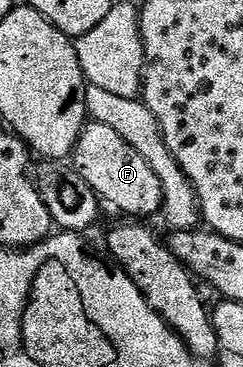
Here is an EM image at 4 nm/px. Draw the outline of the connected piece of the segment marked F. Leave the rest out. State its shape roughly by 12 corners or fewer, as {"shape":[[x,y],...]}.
{"shape":[[93,120],[74,164],[128,215],[163,210],[162,179],[115,124]]}

